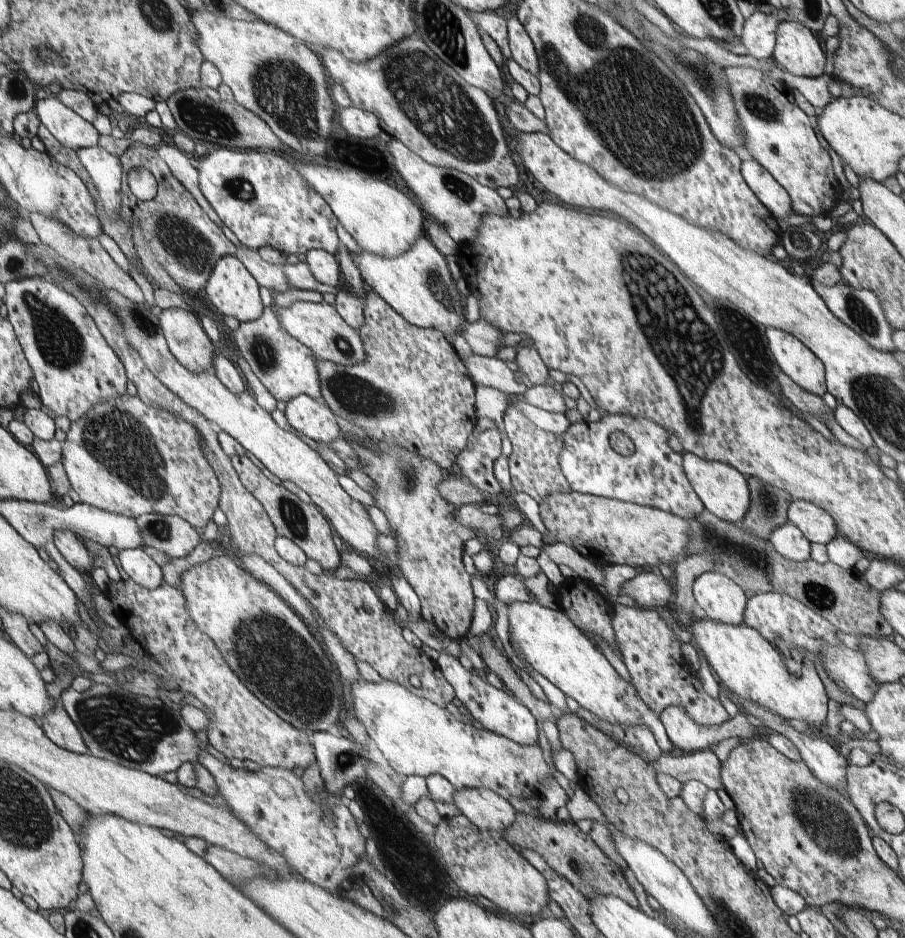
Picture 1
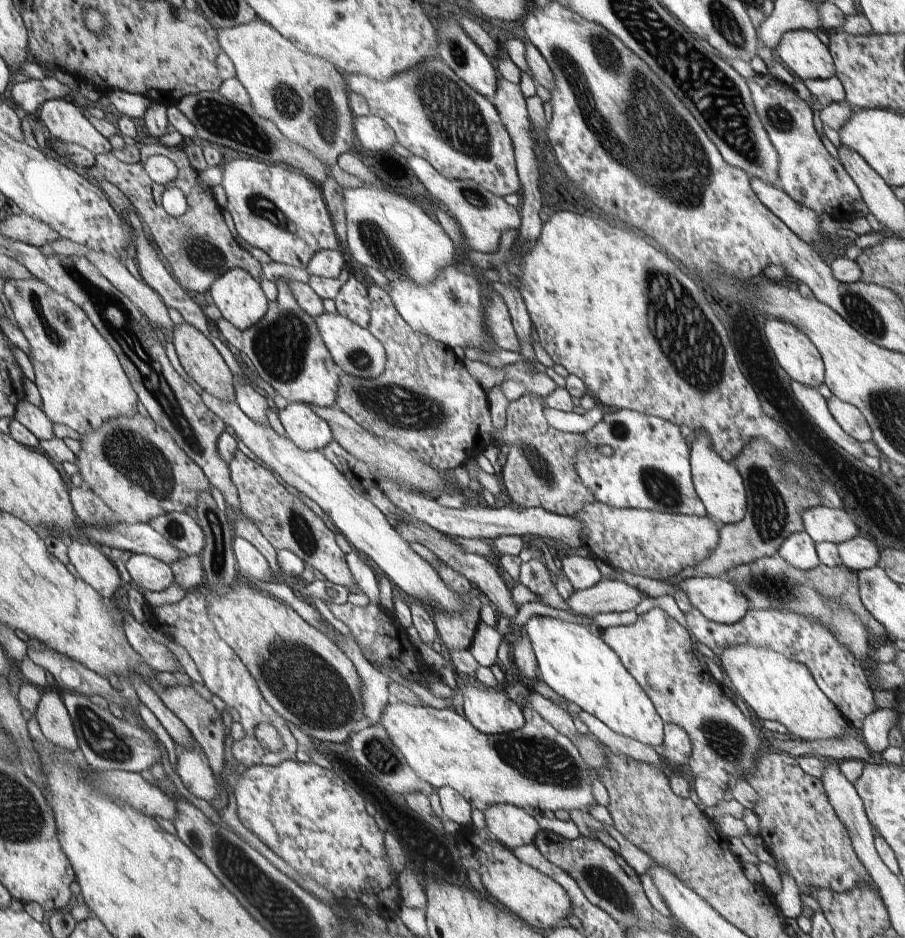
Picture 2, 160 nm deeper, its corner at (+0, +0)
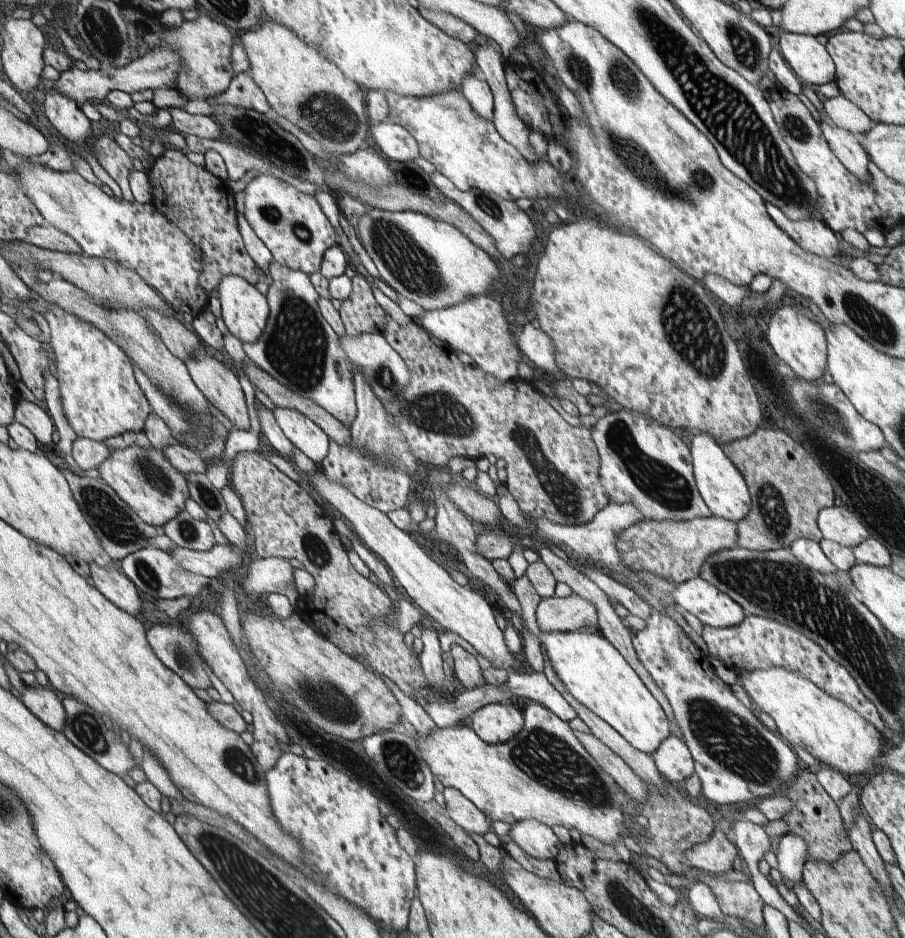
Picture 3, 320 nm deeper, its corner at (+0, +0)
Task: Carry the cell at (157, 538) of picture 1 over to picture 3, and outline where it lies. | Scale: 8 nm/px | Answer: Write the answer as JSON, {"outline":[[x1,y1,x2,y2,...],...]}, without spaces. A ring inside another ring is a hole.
{"outline":[[186,510,178,514,177,518,166,522,162,528,165,535,179,548,208,551,216,544,214,532,207,520,194,520]]}

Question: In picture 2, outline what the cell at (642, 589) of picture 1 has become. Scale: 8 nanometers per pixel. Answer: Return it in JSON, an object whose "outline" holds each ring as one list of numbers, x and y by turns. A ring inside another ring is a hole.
{"outline":[[602,578,590,588,574,591,565,601,576,616,596,616,603,612,634,610,644,596,644,593,628,583]]}

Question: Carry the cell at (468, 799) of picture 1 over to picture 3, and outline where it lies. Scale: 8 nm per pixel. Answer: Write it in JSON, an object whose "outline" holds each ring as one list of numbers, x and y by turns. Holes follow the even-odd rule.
{"outline":[[526,818,510,825,508,836,533,858,554,861,564,846,550,827,534,818]]}

